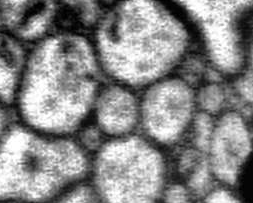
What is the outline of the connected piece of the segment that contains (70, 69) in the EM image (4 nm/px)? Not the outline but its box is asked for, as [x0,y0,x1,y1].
[18,34,101,136]

